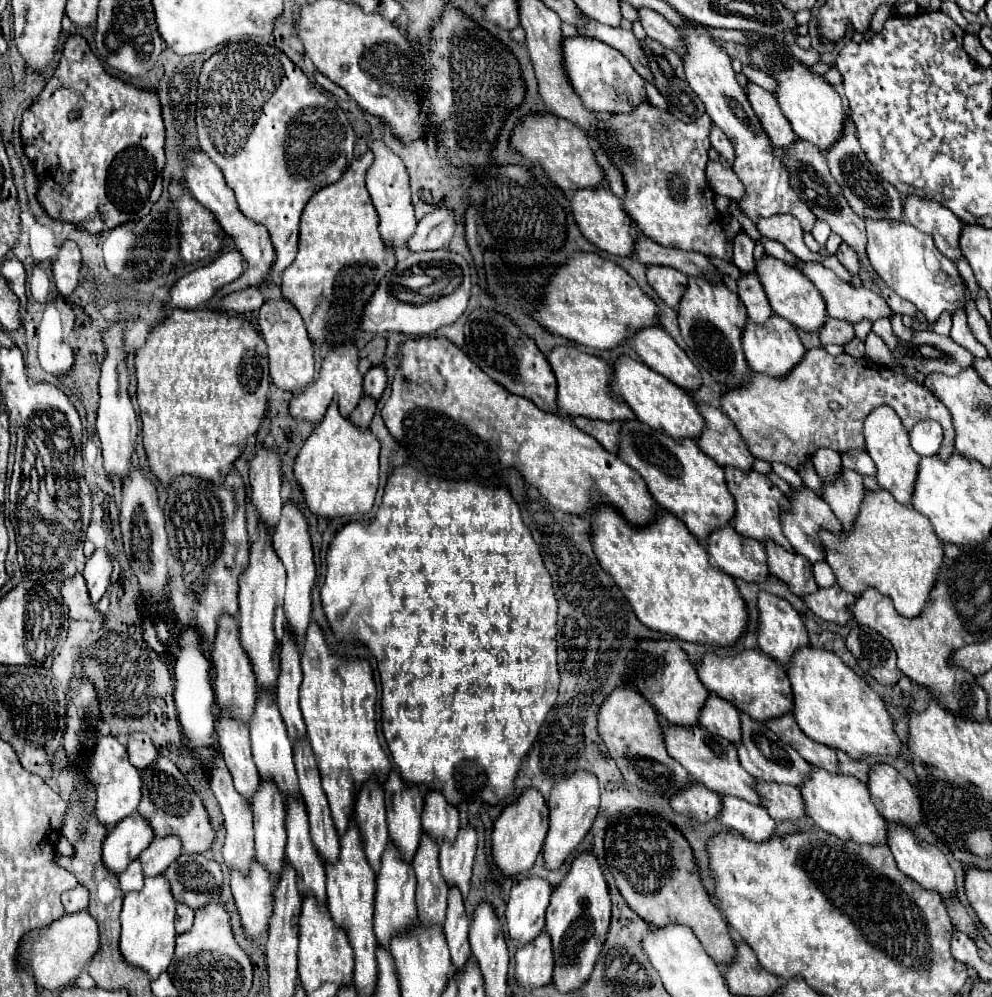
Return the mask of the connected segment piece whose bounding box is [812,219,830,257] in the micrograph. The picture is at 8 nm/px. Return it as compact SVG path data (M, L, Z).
M816 221L816 225L814 225L814 229L812 229L812 237L818 241L818 245L820 245L820 253L826 257L828 255L828 251L826 251L826 239L828 239L828 235L830 235L830 227L826 225L826 221Z

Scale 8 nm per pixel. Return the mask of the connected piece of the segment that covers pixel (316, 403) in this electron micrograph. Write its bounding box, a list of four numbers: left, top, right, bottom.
[288,345,362,425]

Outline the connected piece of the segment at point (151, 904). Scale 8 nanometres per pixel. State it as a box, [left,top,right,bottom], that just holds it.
[120,875,176,981]

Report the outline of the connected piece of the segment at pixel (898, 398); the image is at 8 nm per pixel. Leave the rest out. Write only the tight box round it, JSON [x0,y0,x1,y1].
[720,347,952,469]

